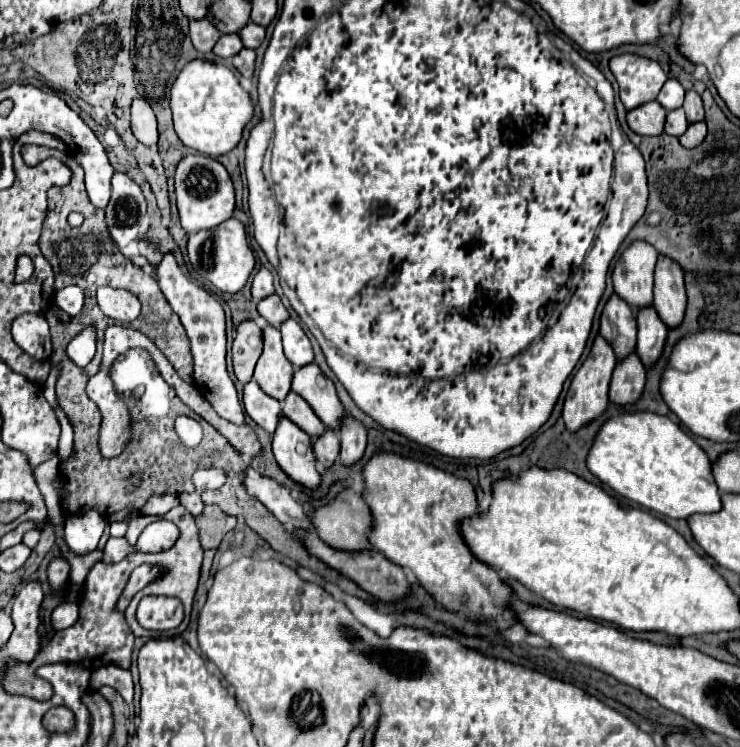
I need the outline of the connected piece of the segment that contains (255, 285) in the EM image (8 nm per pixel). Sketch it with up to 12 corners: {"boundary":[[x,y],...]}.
{"boundary":[[266,267],[252,281],[256,301],[274,293],[272,273]]}

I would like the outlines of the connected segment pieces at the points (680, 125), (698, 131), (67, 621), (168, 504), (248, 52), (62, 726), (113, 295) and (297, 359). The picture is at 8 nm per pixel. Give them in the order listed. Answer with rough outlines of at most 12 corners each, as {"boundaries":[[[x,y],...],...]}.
{"boundaries":[[[684,109],[668,111],[666,133],[680,137],[688,129]],[[706,123],[690,125],[680,137],[686,149],[694,149],[706,137]],[[62,603],[52,613],[54,627],[70,627],[78,619],[78,603]],[[156,495],[142,507],[148,515],[166,515],[178,505],[176,495]],[[242,49],[232,65],[242,77],[252,79],[256,53]],[[52,707],[44,715],[48,731],[68,731],[74,715],[66,707]],[[98,289],[98,307],[108,317],[130,323],[140,315],[132,293]],[[288,319],[282,327],[284,353],[294,367],[314,361],[304,329]]]}

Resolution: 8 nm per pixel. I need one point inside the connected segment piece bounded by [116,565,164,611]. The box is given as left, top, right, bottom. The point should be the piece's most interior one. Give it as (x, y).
(142, 576)

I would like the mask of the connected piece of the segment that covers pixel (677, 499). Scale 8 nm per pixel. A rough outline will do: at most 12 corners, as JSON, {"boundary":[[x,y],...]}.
{"boundary":[[656,413],[606,421],[588,469],[670,519],[722,509],[706,451]]}

